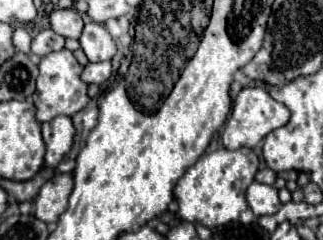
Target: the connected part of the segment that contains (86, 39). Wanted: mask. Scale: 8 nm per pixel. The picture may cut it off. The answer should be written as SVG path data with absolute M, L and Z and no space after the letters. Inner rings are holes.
M87 23L83 29L83 35L79 39L81 49L89 57L89 61L111 61L117 53L115 41L109 35L109 31L99 23Z

